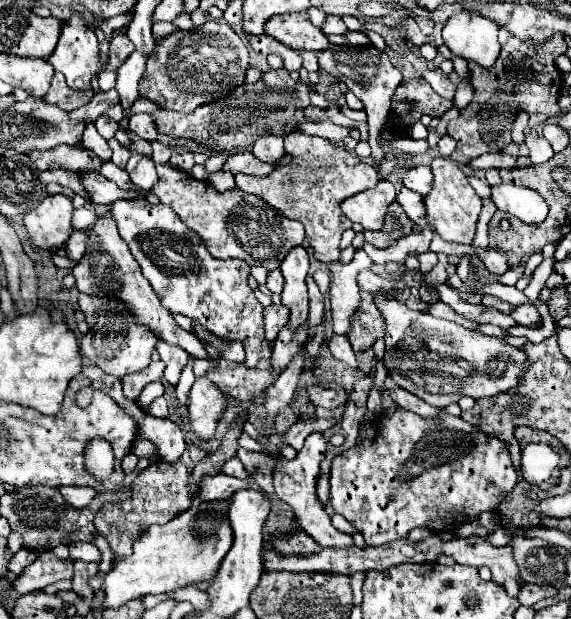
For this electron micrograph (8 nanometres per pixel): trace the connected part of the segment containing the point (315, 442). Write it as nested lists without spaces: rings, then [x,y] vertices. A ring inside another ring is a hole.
[[[311,433],[307,439],[305,439],[305,445],[303,449],[297,453],[295,459],[277,459],[275,467],[273,467],[273,487],[275,487],[275,493],[281,501],[289,503],[295,511],[295,519],[299,521],[299,525],[303,527],[303,531],[307,535],[311,535],[321,547],[335,547],[335,549],[343,549],[343,547],[353,547],[353,537],[351,535],[345,535],[341,531],[337,531],[333,525],[331,525],[331,517],[327,515],[327,511],[321,507],[319,499],[317,499],[317,479],[319,479],[319,463],[323,461],[325,457],[325,439],[323,435],[319,433]]]

